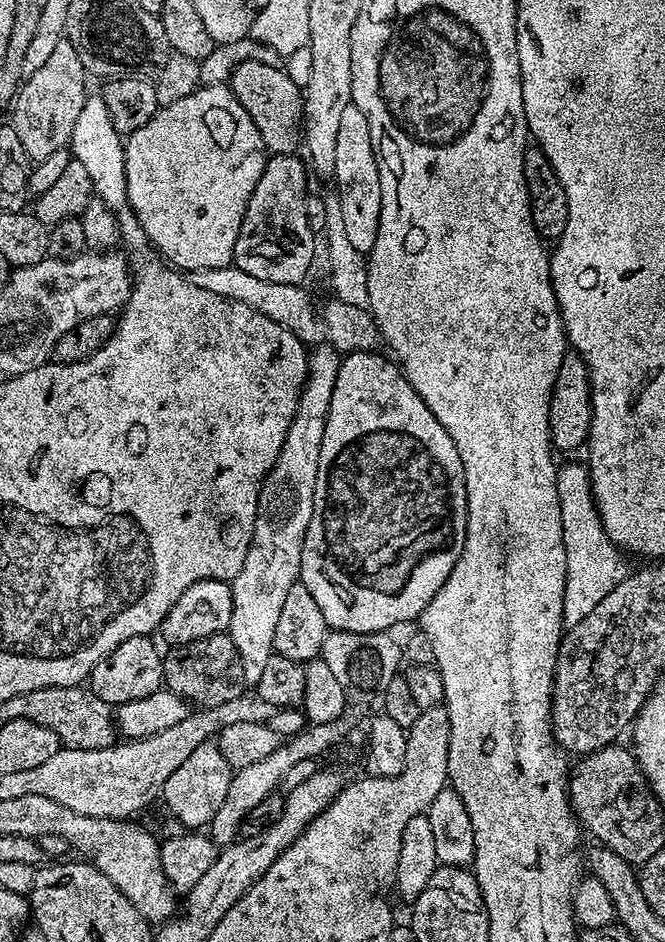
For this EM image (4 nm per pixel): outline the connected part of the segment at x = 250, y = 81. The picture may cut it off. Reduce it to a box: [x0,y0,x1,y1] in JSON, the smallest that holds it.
[232,60,302,154]

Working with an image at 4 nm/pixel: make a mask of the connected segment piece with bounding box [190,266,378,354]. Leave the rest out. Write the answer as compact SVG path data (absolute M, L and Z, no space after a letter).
M235 266L207 268L201 272L191 273L190 278L194 286L202 286L202 290L210 290L210 294L218 294L227 300L242 302L242 306L250 306L250 310L258 310L258 314L266 314L270 322L278 322L278 326L290 330L298 339L305 342L327 341L341 354L357 350L370 352L377 347L375 345L378 344L376 321L372 319L372 314L367 308L346 306L346 302L332 298L324 308L324 317L319 320L307 290L300 284L265 282L263 278L254 278L246 274L246 270Z

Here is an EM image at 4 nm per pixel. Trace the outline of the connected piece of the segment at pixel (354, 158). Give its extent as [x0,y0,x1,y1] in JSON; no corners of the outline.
[334,104,382,252]

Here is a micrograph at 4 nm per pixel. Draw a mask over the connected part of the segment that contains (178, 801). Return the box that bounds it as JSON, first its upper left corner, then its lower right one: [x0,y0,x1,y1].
[162,743,233,830]

